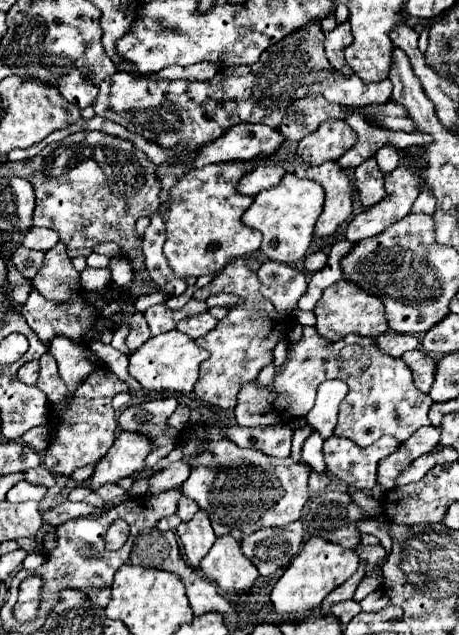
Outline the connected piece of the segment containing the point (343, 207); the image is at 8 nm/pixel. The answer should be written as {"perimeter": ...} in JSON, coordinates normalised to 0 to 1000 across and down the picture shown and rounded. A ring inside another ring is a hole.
{"perimeter":[[[647,255],[643,274],[651,280],[678,280],[708,296],[708,321],[682,372],[708,375],[725,369],[734,356],[752,350],[769,334],[769,293],[756,268],[734,255],[704,255],[695,261]]]}

